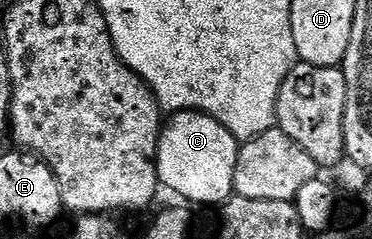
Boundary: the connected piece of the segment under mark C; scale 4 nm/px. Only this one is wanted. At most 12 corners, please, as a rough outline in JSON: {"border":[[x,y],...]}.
{"border":[[180,110],[158,136],[158,180],[187,203],[234,194],[240,143]]}

